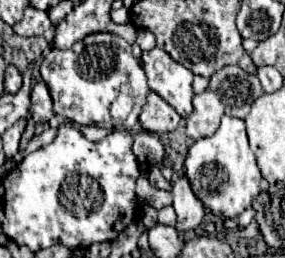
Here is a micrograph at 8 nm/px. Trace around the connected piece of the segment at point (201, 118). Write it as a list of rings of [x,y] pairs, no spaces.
[[[228,65],[222,67],[220,71],[216,71],[210,79],[210,85],[204,93],[194,95],[194,111],[188,117],[188,125],[186,125],[186,135],[192,139],[200,139],[200,137],[208,137],[212,135],[218,127],[220,127],[220,117],[222,115],[232,115],[238,119],[244,119],[250,111],[250,105],[262,95],[262,87],[256,75],[248,75],[246,71],[242,71],[236,65]]]

